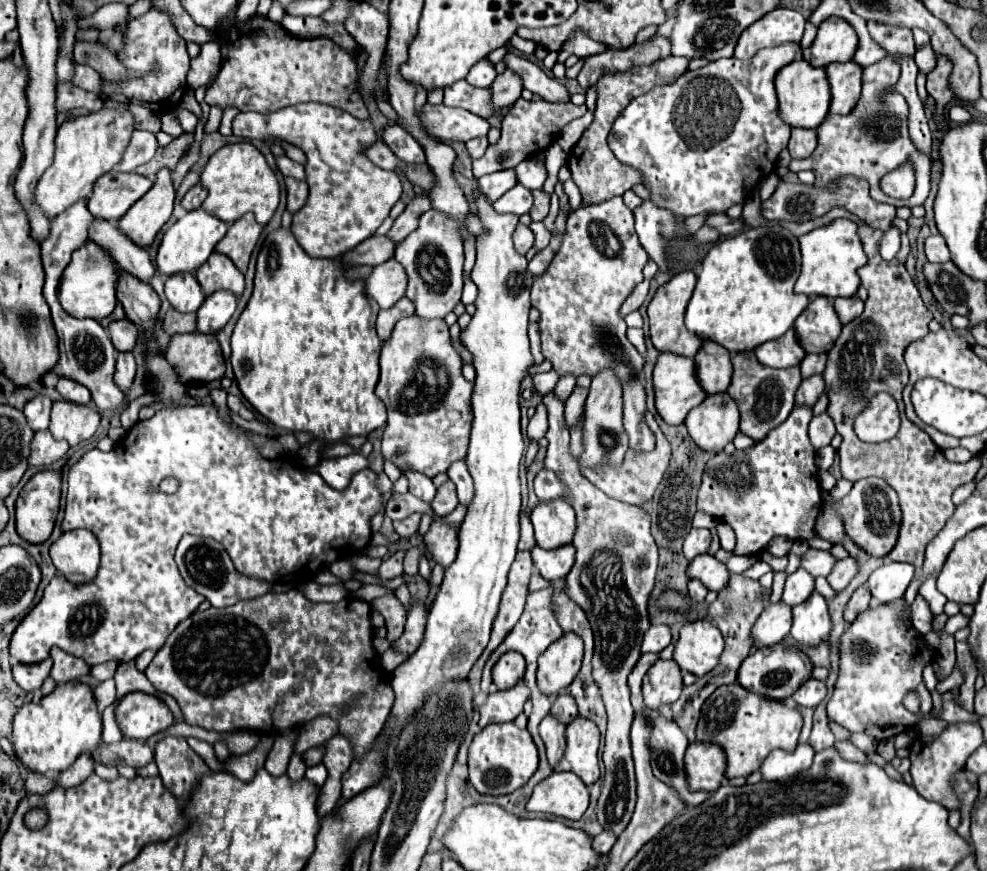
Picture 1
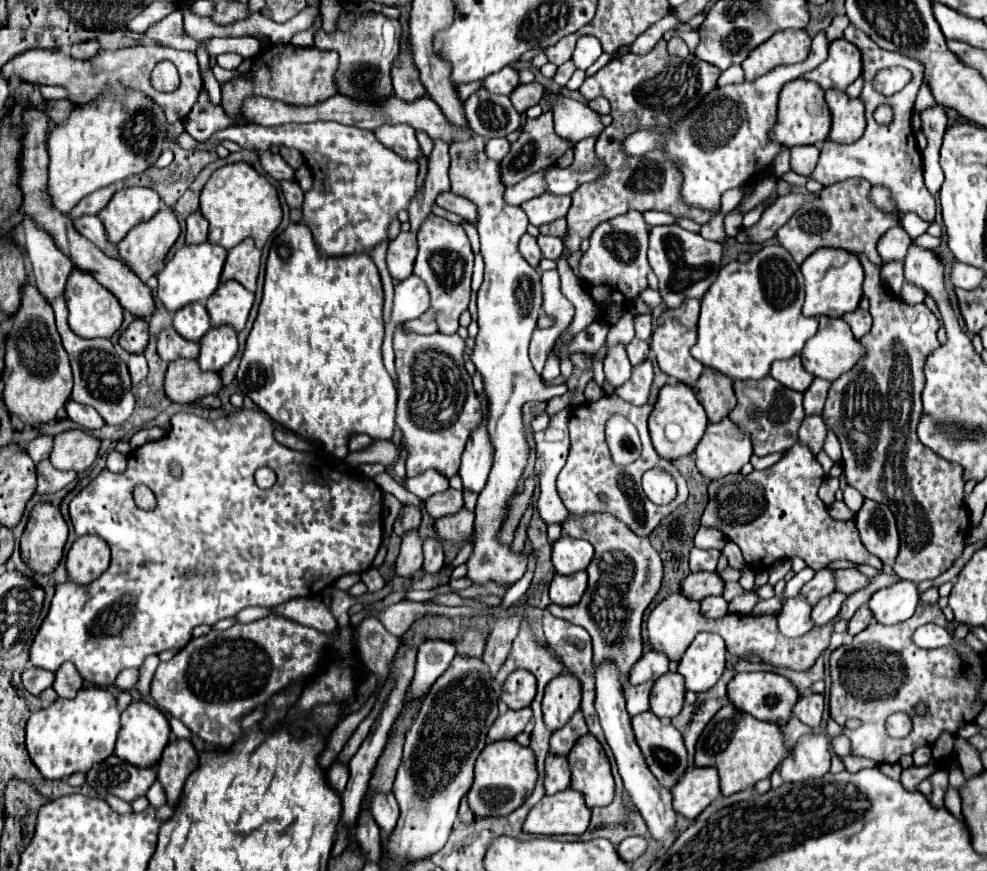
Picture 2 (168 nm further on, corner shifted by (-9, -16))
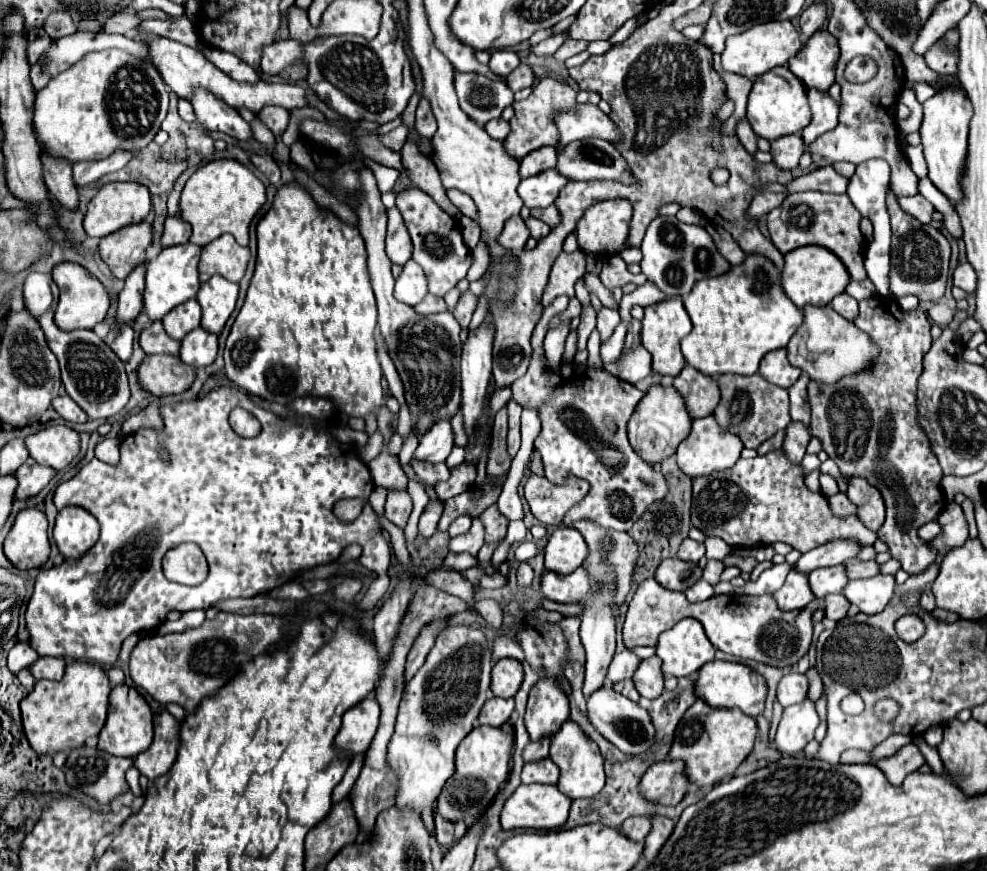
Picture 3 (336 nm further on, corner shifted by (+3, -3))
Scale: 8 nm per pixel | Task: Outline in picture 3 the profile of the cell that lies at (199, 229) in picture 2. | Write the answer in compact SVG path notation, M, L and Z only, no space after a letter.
M168 217L164 223L164 235L162 235L162 247L170 247L170 245L180 245L180 243L188 243L190 239L190 225L180 217Z

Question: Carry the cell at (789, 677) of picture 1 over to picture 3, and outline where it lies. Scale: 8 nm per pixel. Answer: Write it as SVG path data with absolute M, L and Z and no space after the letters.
M710 661L700 669L698 681L696 681L696 695L706 701L712 707L738 707L742 713L750 717L758 717L764 711L768 685L766 679L742 663L730 663L730 661Z

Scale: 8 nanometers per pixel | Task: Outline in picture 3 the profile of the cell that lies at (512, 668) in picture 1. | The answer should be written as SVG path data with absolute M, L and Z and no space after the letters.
M500 659L492 669L492 693L496 697L514 697L522 677L522 665L516 659Z

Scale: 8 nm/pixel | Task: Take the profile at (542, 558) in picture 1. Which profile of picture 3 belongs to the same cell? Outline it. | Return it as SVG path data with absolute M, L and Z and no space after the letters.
M582 567L572 571L572 575L556 575L554 571L546 571L542 577L544 597L558 603L584 599L584 595L588 593L588 587L590 587L590 579Z

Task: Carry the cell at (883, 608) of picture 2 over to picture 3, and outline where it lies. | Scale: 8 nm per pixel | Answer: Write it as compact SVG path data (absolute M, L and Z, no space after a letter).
M876 575L876 577L868 577L868 579L858 579L858 581L850 581L844 587L844 595L850 603L854 603L862 613L880 613L884 611L884 607L892 601L894 595L894 587L896 587L896 579L894 575Z

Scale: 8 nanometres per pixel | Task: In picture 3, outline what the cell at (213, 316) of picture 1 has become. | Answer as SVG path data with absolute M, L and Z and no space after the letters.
M198 327L182 339L180 359L192 367L206 367L216 359L218 335Z

